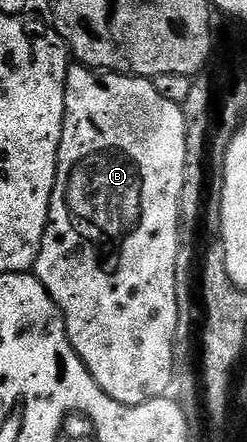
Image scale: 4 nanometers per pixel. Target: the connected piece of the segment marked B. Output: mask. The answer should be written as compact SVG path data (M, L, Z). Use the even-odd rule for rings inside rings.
M84 65L70 66L67 73L67 85L65 86L65 120L63 121L63 137L59 141L59 157L57 158L57 176L51 193L51 205L49 206L49 220L47 229L43 233L41 251L37 254L35 274L37 280L45 286L47 293L57 302L57 308L65 317L65 328L69 334L71 345L77 356L85 362L89 372L95 377L95 381L115 401L123 405L139 405L152 399L160 399L169 391L171 377L173 376L173 338L177 328L177 298L175 297L175 261L177 260L177 245L181 241L181 198L183 197L183 181L185 180L185 162L187 161L187 129L185 128L185 114L181 111L181 104L167 101L159 89L148 78L124 73L101 73Z

